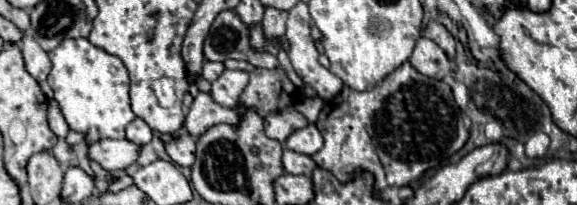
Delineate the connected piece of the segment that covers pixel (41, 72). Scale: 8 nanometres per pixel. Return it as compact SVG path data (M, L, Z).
M24 36L22 42L20 42L20 50L22 50L22 56L24 56L24 62L26 62L26 70L38 80L38 82L44 82L46 76L50 74L50 68L52 68L52 62L48 58L48 54L42 50L42 46L30 38L30 36Z

